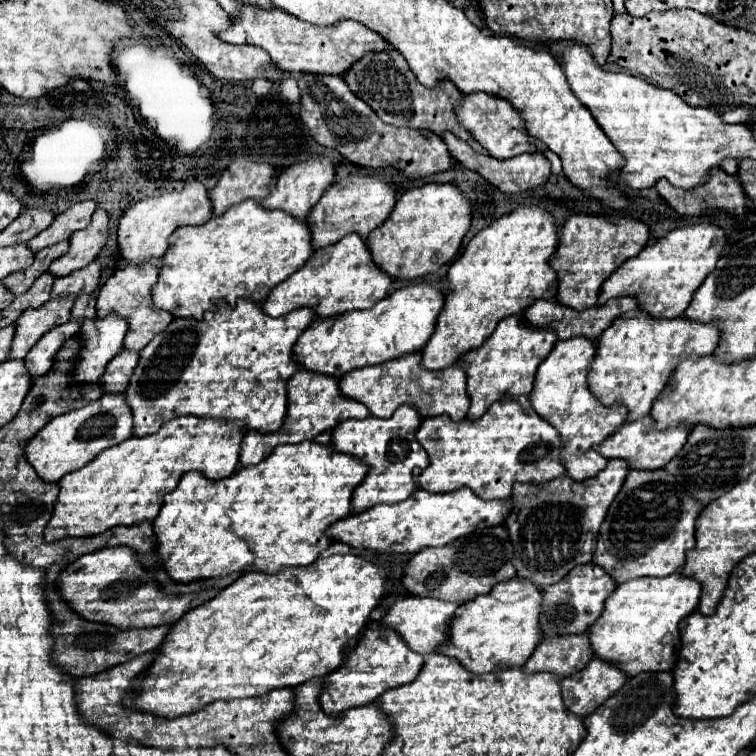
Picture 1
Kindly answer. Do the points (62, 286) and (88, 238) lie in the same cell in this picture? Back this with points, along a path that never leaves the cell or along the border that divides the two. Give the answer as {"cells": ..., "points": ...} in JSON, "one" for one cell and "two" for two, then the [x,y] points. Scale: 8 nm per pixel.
{"cells":"two","points":[[55,278],[61,278],[76,270],[81,270],[97,259]]}

